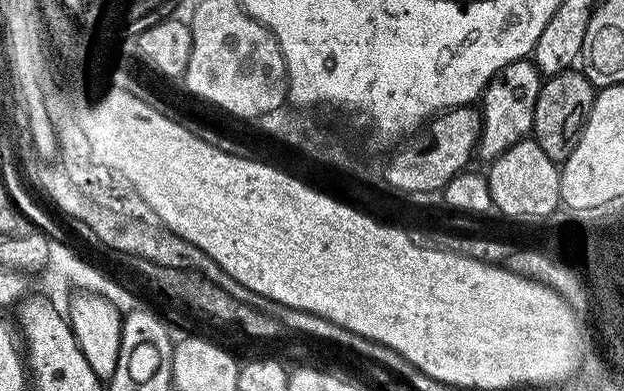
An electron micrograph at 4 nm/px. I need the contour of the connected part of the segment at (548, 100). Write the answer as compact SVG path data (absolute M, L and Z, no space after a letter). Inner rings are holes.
M569 69L549 76L537 96L536 110L531 129L532 139L555 164L563 164L579 141L579 135L594 105L596 87L578 69Z

